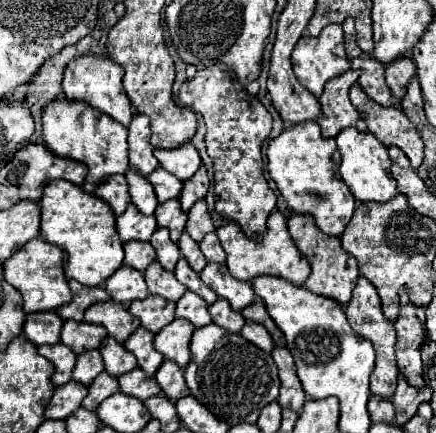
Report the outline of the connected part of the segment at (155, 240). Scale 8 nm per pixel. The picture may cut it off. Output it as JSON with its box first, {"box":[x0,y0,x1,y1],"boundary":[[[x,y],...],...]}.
{"box":[150,228,180,272],"boundary":[[[158,228],[152,238],[150,238],[150,244],[154,246],[156,250],[156,260],[168,270],[168,272],[174,272],[174,266],[180,258],[180,250],[178,246],[170,240],[168,236],[168,230],[166,228]]]}

